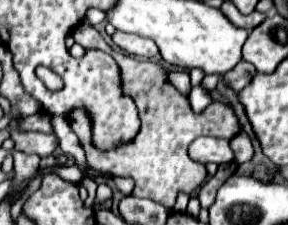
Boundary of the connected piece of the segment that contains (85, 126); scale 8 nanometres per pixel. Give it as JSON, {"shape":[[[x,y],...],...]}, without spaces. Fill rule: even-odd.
{"shape":[[[80,23],[76,31],[72,33],[74,41],[86,49],[102,49],[110,53],[118,67],[120,67],[120,83],[122,83],[122,93],[130,95],[130,99],[136,103],[142,127],[138,135],[128,141],[120,143],[114,149],[102,151],[94,147],[92,143],[92,121],[90,115],[84,109],[72,109],[68,113],[68,121],[72,131],[78,135],[80,145],[86,151],[86,159],[94,169],[108,171],[118,177],[130,177],[136,183],[136,193],[134,197],[148,197],[166,209],[172,209],[176,203],[178,191],[192,193],[196,187],[200,187],[206,179],[206,167],[202,163],[194,163],[188,157],[188,145],[202,135],[210,137],[224,137],[232,139],[238,133],[238,119],[226,103],[212,101],[202,113],[194,113],[190,107],[190,101],[186,95],[182,95],[168,79],[168,71],[152,61],[138,61],[132,59],[120,51],[114,51],[102,35],[88,23]]]}

